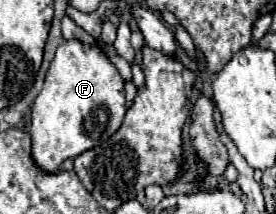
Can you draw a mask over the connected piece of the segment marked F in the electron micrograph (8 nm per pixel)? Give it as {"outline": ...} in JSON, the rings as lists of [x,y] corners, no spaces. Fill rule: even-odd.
{"outline":[[[81,41],[59,45],[45,77],[45,85],[33,103],[31,119],[31,157],[35,165],[49,173],[57,171],[67,159],[107,141],[125,117],[125,91],[117,67],[99,51],[99,47]]]}

